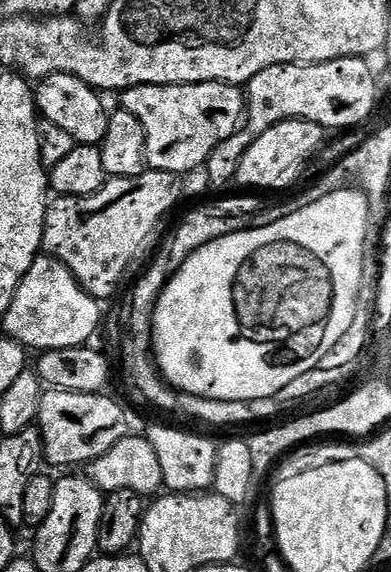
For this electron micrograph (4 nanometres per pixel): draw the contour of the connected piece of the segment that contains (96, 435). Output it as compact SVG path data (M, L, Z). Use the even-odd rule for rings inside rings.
M49 388L40 400L38 428L44 439L44 460L51 465L87 466L96 457L106 455L114 443L129 436L128 413L104 393L79 393Z

